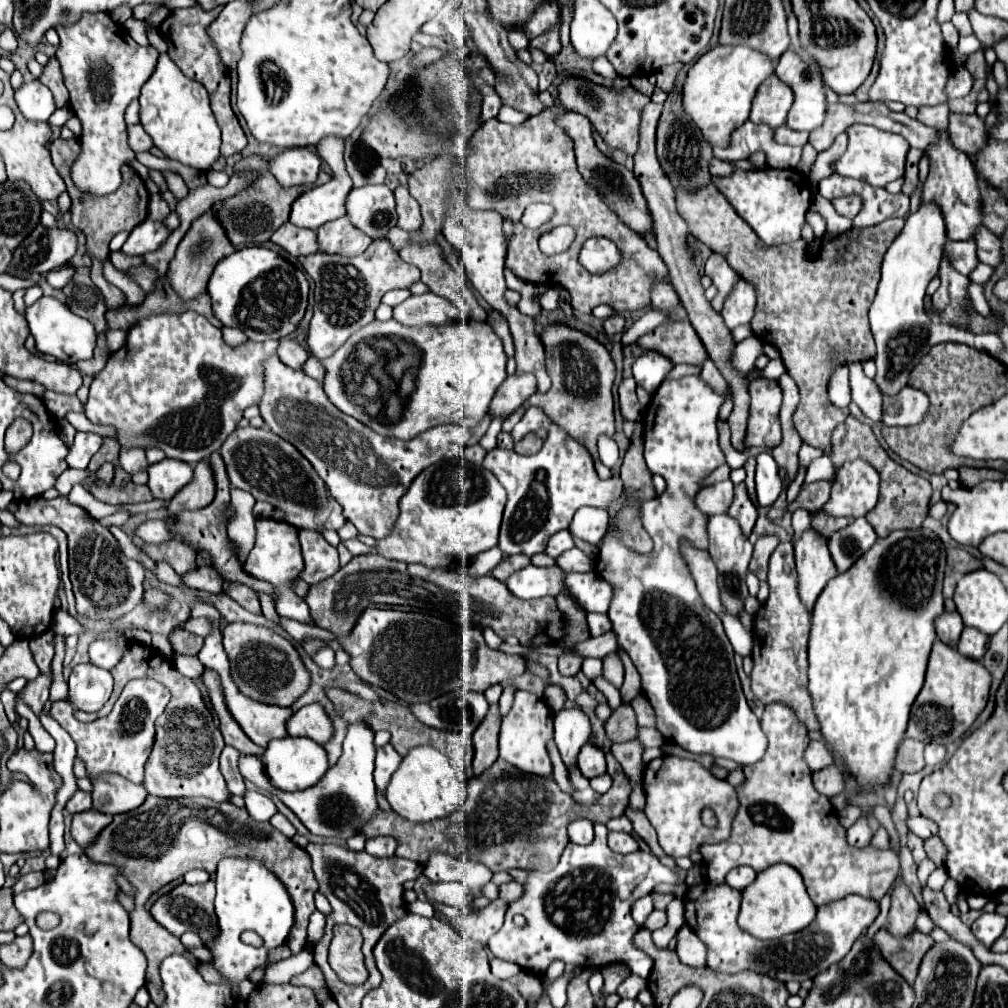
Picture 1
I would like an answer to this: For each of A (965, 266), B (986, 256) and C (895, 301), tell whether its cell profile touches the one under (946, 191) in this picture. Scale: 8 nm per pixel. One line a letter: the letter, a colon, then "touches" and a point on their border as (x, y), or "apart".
A: touches (959, 240)
B: touches (974, 231)
C: touches (940, 216)

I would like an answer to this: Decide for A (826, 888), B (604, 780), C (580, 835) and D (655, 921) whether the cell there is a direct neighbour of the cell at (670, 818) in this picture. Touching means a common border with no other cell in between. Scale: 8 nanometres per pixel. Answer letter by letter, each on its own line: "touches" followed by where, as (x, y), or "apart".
A: touches (730, 825)
B: apart
C: apart
D: apart

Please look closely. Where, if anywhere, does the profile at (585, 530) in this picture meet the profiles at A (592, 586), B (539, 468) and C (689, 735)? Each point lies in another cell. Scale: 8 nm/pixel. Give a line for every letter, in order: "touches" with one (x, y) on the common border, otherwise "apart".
A: apart
B: touches (585, 506)
C: touches (603, 536)

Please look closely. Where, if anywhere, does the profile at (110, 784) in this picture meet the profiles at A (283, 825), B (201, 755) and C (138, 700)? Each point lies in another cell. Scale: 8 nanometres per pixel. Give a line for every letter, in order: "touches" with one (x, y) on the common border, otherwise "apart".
A: apart
B: touches (146, 789)
C: touches (119, 775)

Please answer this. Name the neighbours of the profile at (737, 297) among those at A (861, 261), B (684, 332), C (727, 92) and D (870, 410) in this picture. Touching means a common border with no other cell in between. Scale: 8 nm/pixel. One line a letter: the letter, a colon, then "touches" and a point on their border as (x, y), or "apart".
A: touches (755, 296)
B: apart
C: apart
D: apart

